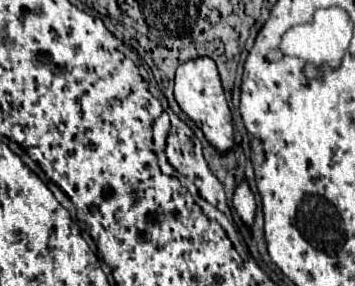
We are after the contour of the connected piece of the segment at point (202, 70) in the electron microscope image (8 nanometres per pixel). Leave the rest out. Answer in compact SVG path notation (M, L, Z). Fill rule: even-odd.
M195 58L177 68L175 74L175 100L179 108L203 130L207 142L219 152L225 154L235 144L235 132L231 122L231 112L227 106L225 92L221 88L217 66L211 58Z

